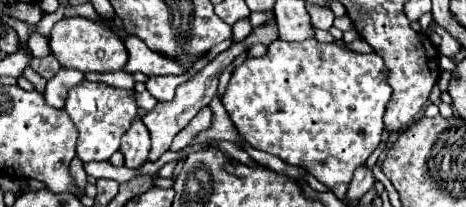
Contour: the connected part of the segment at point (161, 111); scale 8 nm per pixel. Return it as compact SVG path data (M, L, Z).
M276 24L254 28L252 34L250 34L244 42L232 44L226 52L218 54L208 66L204 66L200 72L196 72L188 82L180 84L180 86L178 86L178 92L176 92L176 96L174 96L174 100L170 100L170 102L158 102L158 104L154 106L154 110L146 112L144 118L142 118L142 122L144 122L144 126L148 128L148 132L150 132L150 136L152 136L152 150L150 150L148 160L150 160L150 162L156 162L156 160L170 148L174 136L176 136L204 106L210 104L212 96L214 96L216 90L218 90L218 76L220 76L220 72L222 72L238 54L242 54L246 48L250 48L250 46L256 44L256 42L270 44L270 42L274 42L274 40L278 40L278 36L276 36Z

